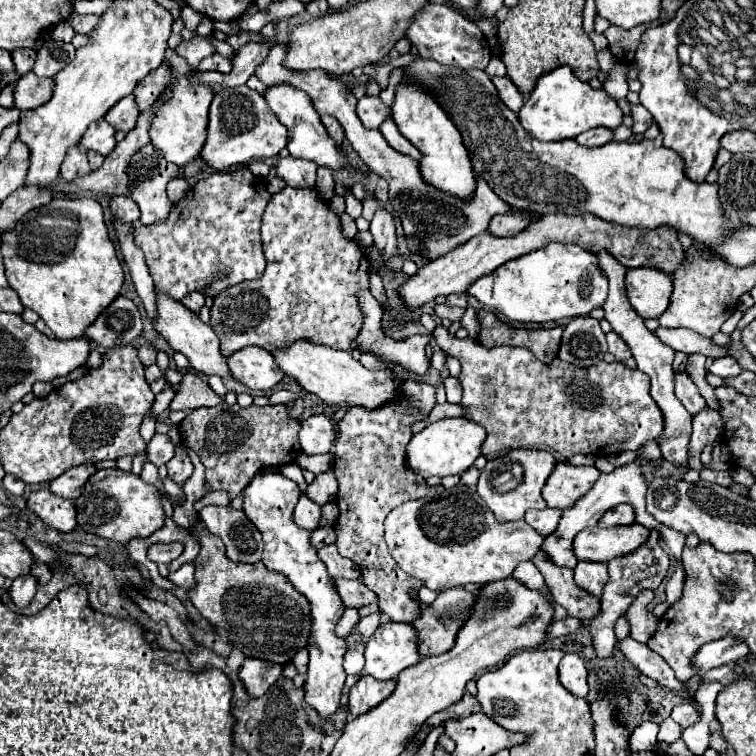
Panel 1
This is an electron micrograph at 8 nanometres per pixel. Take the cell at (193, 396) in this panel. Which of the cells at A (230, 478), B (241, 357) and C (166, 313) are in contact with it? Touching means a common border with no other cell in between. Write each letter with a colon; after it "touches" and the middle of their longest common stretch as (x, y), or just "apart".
A: touches (205, 407)
B: apart
C: touches (199, 373)

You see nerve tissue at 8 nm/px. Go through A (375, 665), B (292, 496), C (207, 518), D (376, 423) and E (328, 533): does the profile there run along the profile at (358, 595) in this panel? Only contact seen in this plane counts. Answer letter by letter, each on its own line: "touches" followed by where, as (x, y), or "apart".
A: apart
B: touches (339, 593)
C: apart
D: touches (370, 589)
E: apart

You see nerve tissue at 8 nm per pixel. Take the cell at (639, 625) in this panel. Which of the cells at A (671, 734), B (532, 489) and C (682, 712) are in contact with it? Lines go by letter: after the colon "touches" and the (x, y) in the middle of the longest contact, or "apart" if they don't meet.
A: apart
B: apart
C: apart

